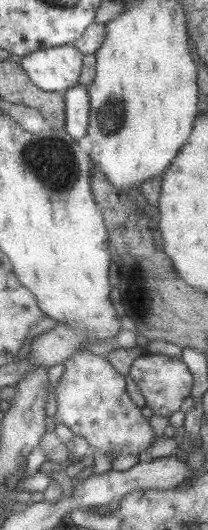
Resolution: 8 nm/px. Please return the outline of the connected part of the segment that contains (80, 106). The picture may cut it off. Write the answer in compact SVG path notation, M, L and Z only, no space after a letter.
M79 83L63 94L66 98L66 130L75 141L79 141L85 137L89 120L86 85Z

